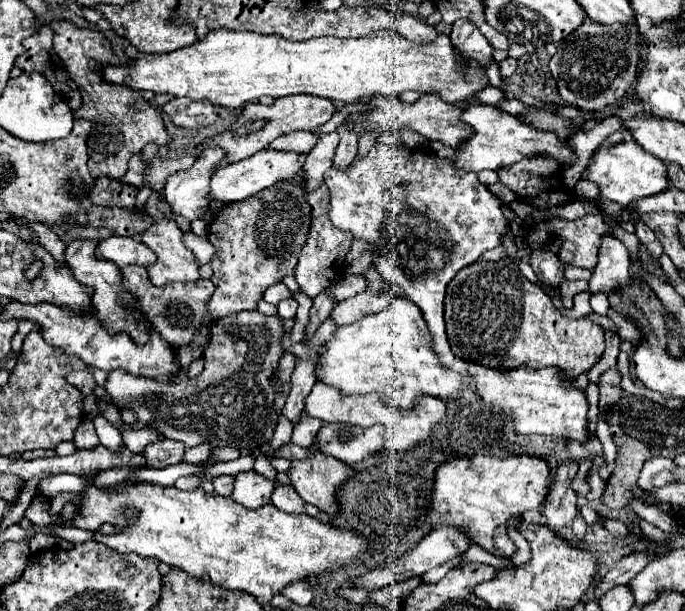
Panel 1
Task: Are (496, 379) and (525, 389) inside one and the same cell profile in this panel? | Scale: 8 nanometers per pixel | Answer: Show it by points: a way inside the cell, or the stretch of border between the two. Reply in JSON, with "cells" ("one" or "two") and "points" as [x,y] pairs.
{"cells":"one","points":[[509,388]]}

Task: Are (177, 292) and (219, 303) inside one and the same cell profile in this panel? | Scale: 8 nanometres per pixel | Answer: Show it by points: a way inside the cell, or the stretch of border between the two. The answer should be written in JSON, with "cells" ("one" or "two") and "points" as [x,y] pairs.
{"cells":"two","points":[[175,348],[189,345],[191,338],[197,335],[206,314],[207,302],[215,291],[215,285],[211,279]]}

